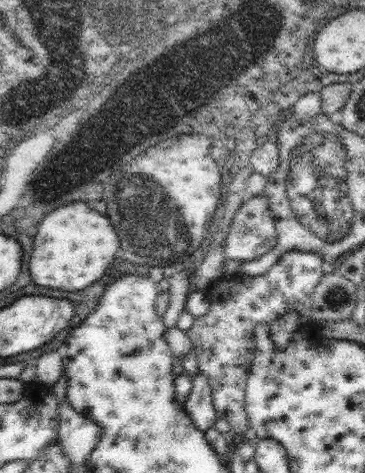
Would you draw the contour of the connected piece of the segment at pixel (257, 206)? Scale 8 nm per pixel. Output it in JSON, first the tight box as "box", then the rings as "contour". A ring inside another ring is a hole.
{"box":[224,195,278,262],"contour":[[[256,195],[246,202],[243,201],[237,208],[224,241],[224,252],[227,258],[248,262],[274,249],[277,245],[278,235],[275,220],[271,217],[269,204],[267,196]]]}

